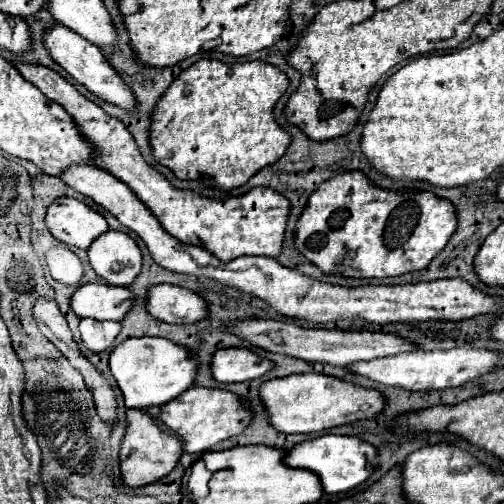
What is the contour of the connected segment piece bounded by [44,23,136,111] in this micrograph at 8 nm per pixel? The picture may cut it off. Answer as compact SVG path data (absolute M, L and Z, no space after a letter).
M56 23L50 29L44 31L44 47L50 53L50 57L62 65L64 71L68 71L78 83L82 83L88 91L92 91L94 95L98 95L100 99L114 103L122 109L136 107L136 103L132 103L132 91L128 91L128 85L122 81L122 77L106 63L104 55L100 53L100 49L94 43L88 43L86 39L80 39L80 35L72 33L72 29Z

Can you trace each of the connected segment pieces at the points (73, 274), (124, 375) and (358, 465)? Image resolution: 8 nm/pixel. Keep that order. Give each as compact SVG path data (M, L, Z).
M54 247L46 253L46 263L52 279L66 283L66 285L78 285L82 277L82 263L80 259L66 247Z
M162 337L126 339L110 351L108 365L116 385L124 395L126 409L148 409L154 405L164 405L190 389L196 377L196 357L188 353L188 349Z
M322 435L310 441L302 441L284 453L282 463L292 469L306 469L320 477L324 493L346 493L360 483L364 483L374 467L378 465L378 453L372 445L360 441L358 437L342 437L342 435Z

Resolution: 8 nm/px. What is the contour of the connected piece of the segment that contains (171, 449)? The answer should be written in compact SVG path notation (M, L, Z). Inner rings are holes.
M126 411L126 433L120 443L120 479L126 487L136 489L162 479L176 467L180 455L182 443L178 437L164 433L144 411Z

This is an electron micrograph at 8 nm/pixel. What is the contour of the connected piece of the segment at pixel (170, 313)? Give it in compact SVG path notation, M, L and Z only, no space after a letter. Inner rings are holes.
M166 283L152 285L146 293L144 305L154 319L178 325L196 323L208 315L206 301L198 293Z

